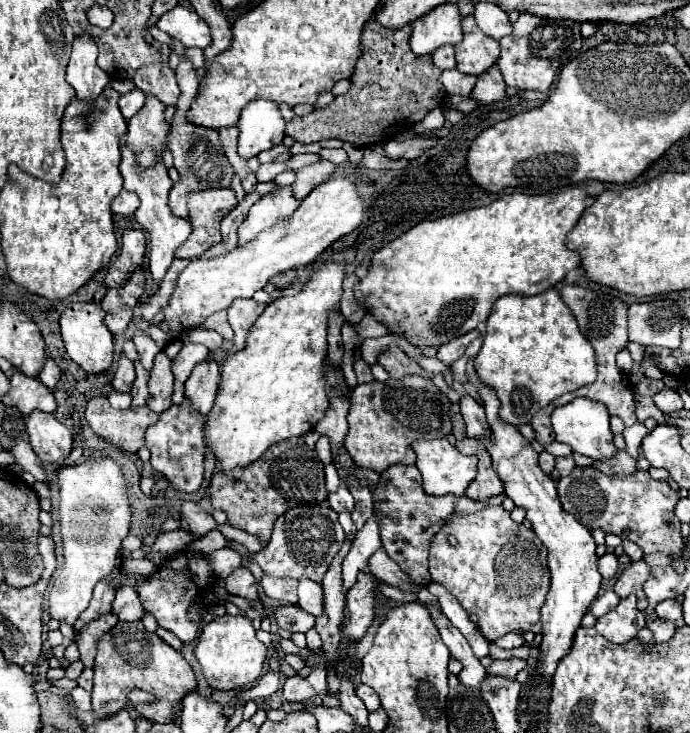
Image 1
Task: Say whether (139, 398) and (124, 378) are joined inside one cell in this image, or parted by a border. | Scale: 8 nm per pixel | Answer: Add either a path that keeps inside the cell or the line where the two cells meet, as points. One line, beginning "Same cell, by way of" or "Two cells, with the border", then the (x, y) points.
Two cells, with the border (130, 392), (132, 390), (134, 381), (136, 380), (134, 363)

